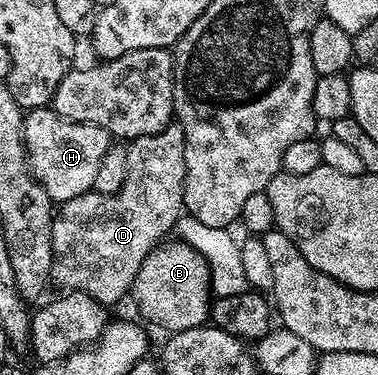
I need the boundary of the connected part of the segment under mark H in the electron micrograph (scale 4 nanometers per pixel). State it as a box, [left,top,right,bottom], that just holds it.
[23,106,113,205]

